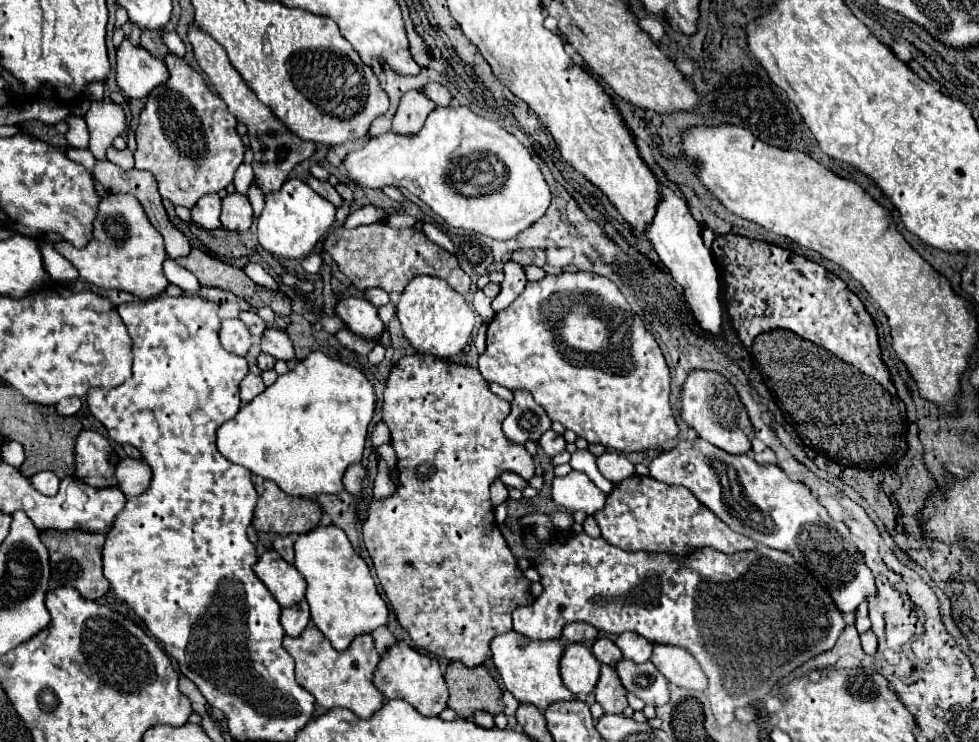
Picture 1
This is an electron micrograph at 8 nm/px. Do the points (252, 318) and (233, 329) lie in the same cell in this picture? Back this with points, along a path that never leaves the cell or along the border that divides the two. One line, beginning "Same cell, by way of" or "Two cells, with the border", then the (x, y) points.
Two cells, with the border (239, 319), (242, 320), (244, 324), (246, 324), (254, 340)

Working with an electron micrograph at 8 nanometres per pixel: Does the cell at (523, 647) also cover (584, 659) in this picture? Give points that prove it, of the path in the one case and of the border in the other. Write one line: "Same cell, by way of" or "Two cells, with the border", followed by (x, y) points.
Two cells, with the border (564, 644), (564, 653), (559, 665), (561, 679), (562, 682), (572, 691), (572, 694), (575, 695)

